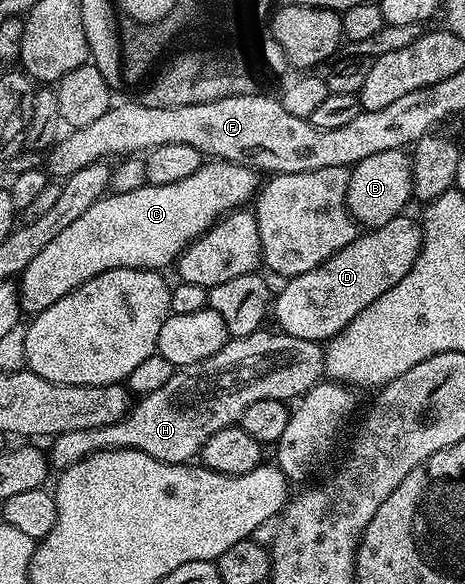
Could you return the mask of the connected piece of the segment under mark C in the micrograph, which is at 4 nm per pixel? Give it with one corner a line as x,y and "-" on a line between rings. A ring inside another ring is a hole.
209,159
199,171
187,175
187,179
179,179
179,183
146,183
135,191
110,192
101,197
27,263
19,278
22,310
29,315
47,311
51,303
108,269
165,271
218,217
254,200
259,188
257,177
254,170
242,165

